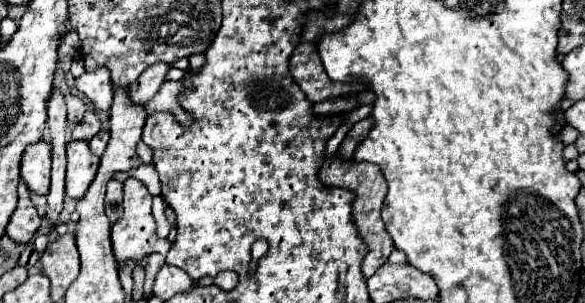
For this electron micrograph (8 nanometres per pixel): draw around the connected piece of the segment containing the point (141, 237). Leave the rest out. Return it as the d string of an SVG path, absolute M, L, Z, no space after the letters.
M128 178L124 182L124 214L122 220L112 224L112 250L116 256L116 262L122 266L128 260L138 262L140 258L158 252L162 256L168 254L170 250L170 242L168 240L160 240L154 234L154 216L152 216L152 196L148 192L148 188L136 180L136 178Z

